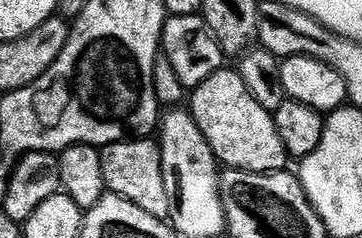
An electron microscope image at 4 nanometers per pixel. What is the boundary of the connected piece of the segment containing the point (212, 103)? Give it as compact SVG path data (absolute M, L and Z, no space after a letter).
M221 69L214 72L202 85L191 92L190 114L200 132L206 137L210 149L225 168L242 171L282 171L290 156L278 137L273 112L262 109L246 89L239 70Z

